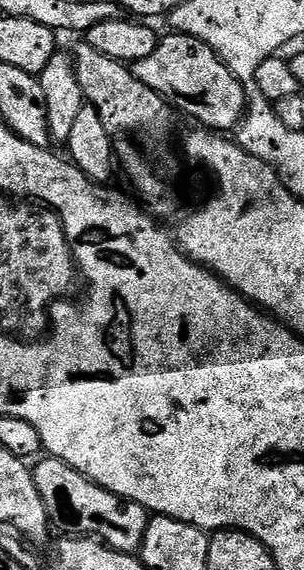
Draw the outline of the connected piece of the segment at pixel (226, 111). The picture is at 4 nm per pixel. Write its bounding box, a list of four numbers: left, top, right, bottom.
[130,34,247,134]

